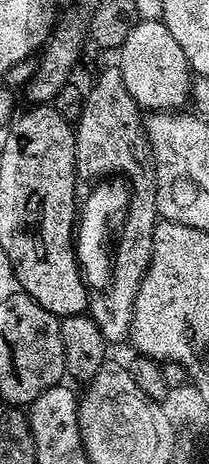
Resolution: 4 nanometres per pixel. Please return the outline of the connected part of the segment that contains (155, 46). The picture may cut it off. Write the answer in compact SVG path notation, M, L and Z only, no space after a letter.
M140 19L129 30L125 42L117 50L117 67L125 82L125 90L139 104L140 109L151 112L169 112L182 109L191 98L193 73L185 58L185 50L169 34L162 19Z

